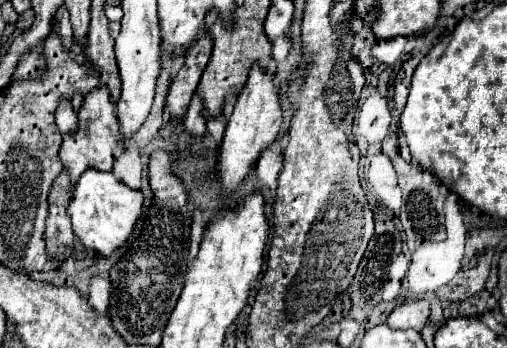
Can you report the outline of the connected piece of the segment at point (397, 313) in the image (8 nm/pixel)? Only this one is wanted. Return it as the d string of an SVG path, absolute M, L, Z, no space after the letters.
M408 301L398 305L390 315L388 315L388 325L392 329L416 329L422 331L422 327L426 325L430 313L430 303L428 301Z

